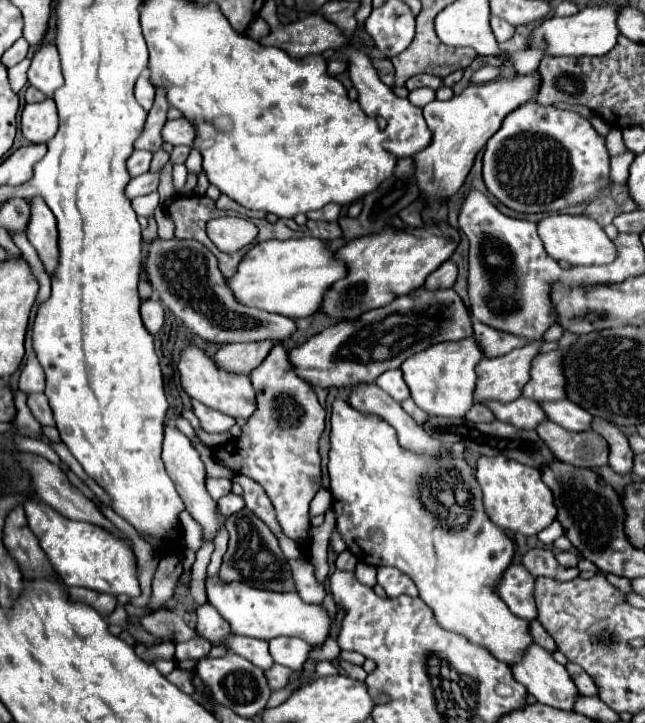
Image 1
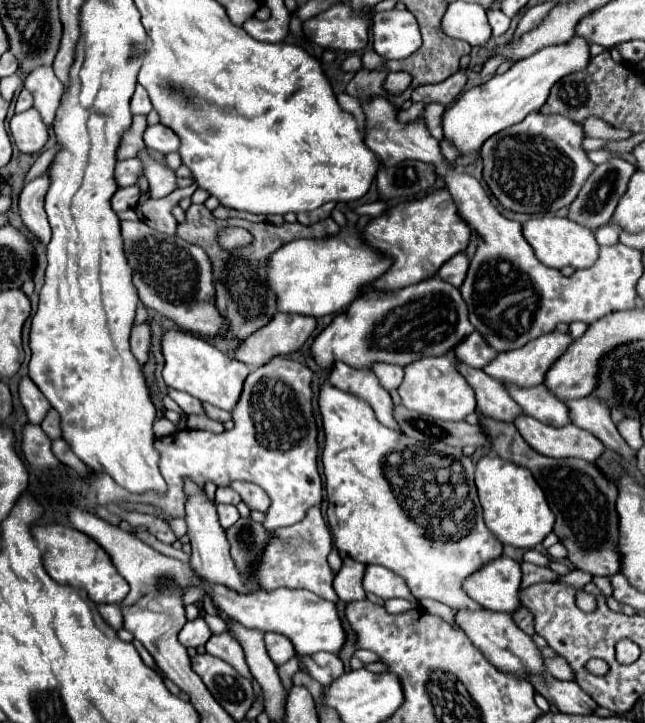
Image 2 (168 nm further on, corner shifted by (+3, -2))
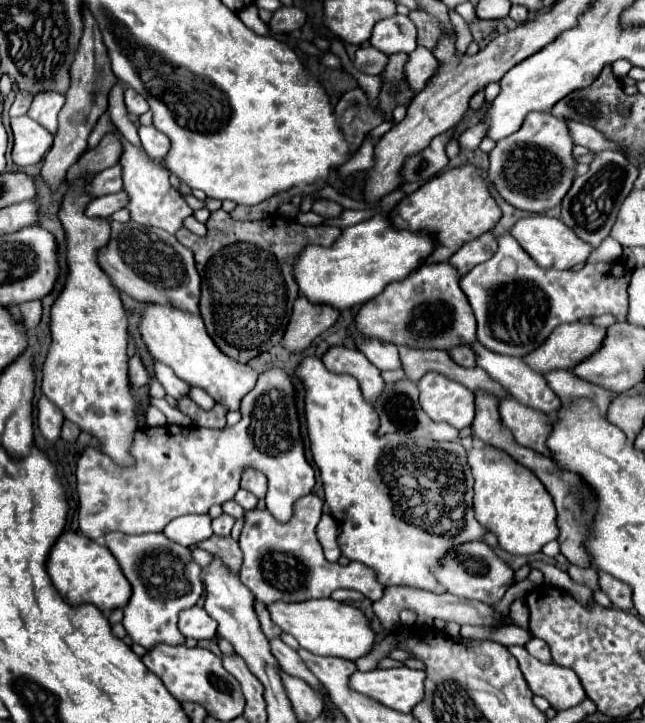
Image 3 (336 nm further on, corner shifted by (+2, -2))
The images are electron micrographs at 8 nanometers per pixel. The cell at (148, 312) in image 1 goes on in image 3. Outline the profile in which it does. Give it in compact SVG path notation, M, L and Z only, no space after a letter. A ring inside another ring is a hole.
M138 354L132 356L132 360L130 360L128 380L130 380L130 386L132 386L134 390L138 390L140 386L148 384L148 380L150 380L150 378L148 378L148 372L146 372L146 368L144 368L144 364L142 364L142 360L140 360Z

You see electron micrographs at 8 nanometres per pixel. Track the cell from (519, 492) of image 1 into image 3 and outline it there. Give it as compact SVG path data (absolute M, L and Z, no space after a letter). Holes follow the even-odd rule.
M480 444L468 452L468 464L474 476L474 512L476 520L498 536L500 546L510 554L530 556L544 544L558 538L556 508L542 482L510 454L500 448Z

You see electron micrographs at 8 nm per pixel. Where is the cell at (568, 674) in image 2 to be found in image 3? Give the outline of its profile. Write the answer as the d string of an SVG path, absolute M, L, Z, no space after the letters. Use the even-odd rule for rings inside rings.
M532 636L528 642L526 642L526 646L524 646L532 656L536 656L536 658L542 658L542 662L550 662L552 660L552 656L550 656L550 648L548 648L548 644L544 642L544 640L540 640L540 638L536 638L536 636Z

